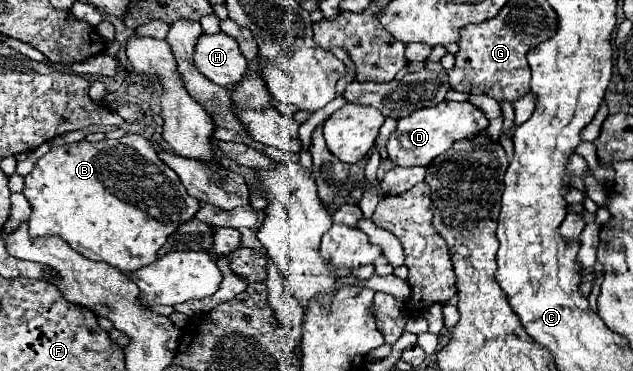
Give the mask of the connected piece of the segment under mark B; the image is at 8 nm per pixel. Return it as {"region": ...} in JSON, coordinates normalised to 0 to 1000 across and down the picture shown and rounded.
{"region":[[[202,356],[186,377],[167,372],[152,388],[130,377],[117,388],[82,394],[76,415],[57,431],[38,491],[35,518],[51,555],[44,593],[44,631],[51,642],[95,636],[123,685],[142,701],[167,706],[193,733],[209,733],[243,706],[246,679],[259,663],[265,636],[275,631],[284,604],[303,593],[316,566],[316,544],[294,523],[294,507],[288,501],[278,464],[265,453],[240,388],[215,356]]]}

